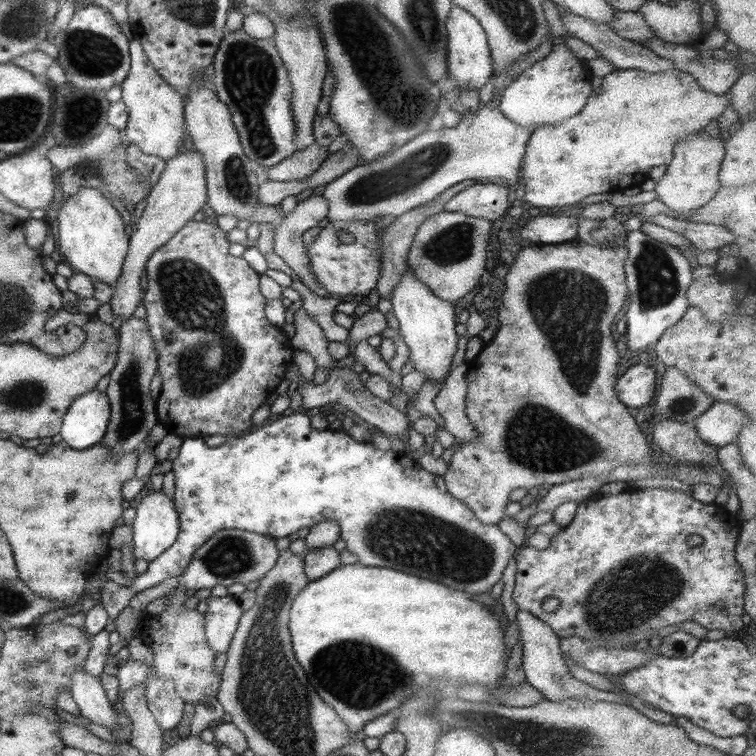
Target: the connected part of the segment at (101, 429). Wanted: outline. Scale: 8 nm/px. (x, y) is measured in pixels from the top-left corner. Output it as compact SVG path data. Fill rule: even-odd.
M94 389L76 399L64 415L60 429L63 444L74 450L86 450L105 437L111 417L106 394Z

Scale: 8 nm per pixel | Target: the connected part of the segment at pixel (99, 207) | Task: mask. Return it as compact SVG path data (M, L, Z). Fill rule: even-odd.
M80 187L76 194L69 195L63 202L57 218L59 253L63 261L78 272L114 287L122 274L130 237L130 228L120 205L100 188Z

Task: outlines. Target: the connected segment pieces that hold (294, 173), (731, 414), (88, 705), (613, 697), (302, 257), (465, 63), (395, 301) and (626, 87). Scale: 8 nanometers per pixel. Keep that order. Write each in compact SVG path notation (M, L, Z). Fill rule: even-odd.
M315 142L285 158L281 163L267 168L266 178L274 181L301 181L318 170L328 155L328 148L320 147Z
M715 402L704 414L695 418L693 425L704 442L719 448L735 443L746 421L750 420L737 406L729 402Z
M84 666L73 673L70 694L81 714L90 722L110 730L119 726L119 718L108 700L104 686L98 678L90 676Z
M520 609L516 614L515 622L518 624L518 630L520 630L519 639L522 642L522 664L526 681L540 694L543 694L544 698L552 702L566 700L567 698L587 698L588 700L601 700L602 702L630 704L621 694L596 689L576 679L564 661L560 646L561 637L551 629L551 626L548 626L548 623L542 622L539 618L536 618L536 615Z
M301 195L299 201L292 213L285 216L284 222L274 229L275 232L275 247L276 253L290 268L301 278L301 281L314 293L322 298L330 298L331 292L328 292L322 285L317 283L317 276L310 268L310 257L307 253L307 248L302 241L302 234L310 228L321 226L326 222L327 214L329 211L328 201L324 198L314 195Z
M453 5L451 8L446 26L449 40L448 76L458 82L457 87L480 90L493 76L492 57L485 30L477 18L458 5Z
M408 264L393 288L391 302L392 312L400 323L400 336L404 338L404 342L410 349L409 360L413 368L426 374L424 376L426 382L440 383L441 388L444 388L444 383L448 380L448 369L458 350L455 305L436 296L434 291L413 273L412 269L408 269Z
M673 68L668 72L659 72L658 74L652 74L634 69L614 69L612 73L605 76L604 82L600 85L599 90L590 93L584 108L576 114L576 116L562 124L537 127L537 129L531 134L528 146L526 147L526 152L523 155L524 163L522 163L525 188L523 200L525 201L526 206L544 208L544 210L546 210L554 207L560 208L562 206L570 206L570 204L578 205L581 200L586 198L586 196L590 196L590 194L623 192L628 187L640 185L643 180L648 180L650 178L648 173L652 170L652 168L654 168L654 166L660 166L660 164L670 164L673 157L674 147L681 138L704 130L704 127L710 124L712 120L718 119L721 116L729 102L729 94L717 95L702 90L700 85L697 83L697 80L690 73L680 71L678 68Z

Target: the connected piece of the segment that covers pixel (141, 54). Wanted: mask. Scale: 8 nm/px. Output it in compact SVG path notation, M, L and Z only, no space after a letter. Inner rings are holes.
M129 41L131 67L128 76L121 84L121 100L127 106L129 118L124 130L128 142L135 144L142 152L160 157L163 161L174 158L178 146L184 140L185 100L156 72L146 56L141 42Z

